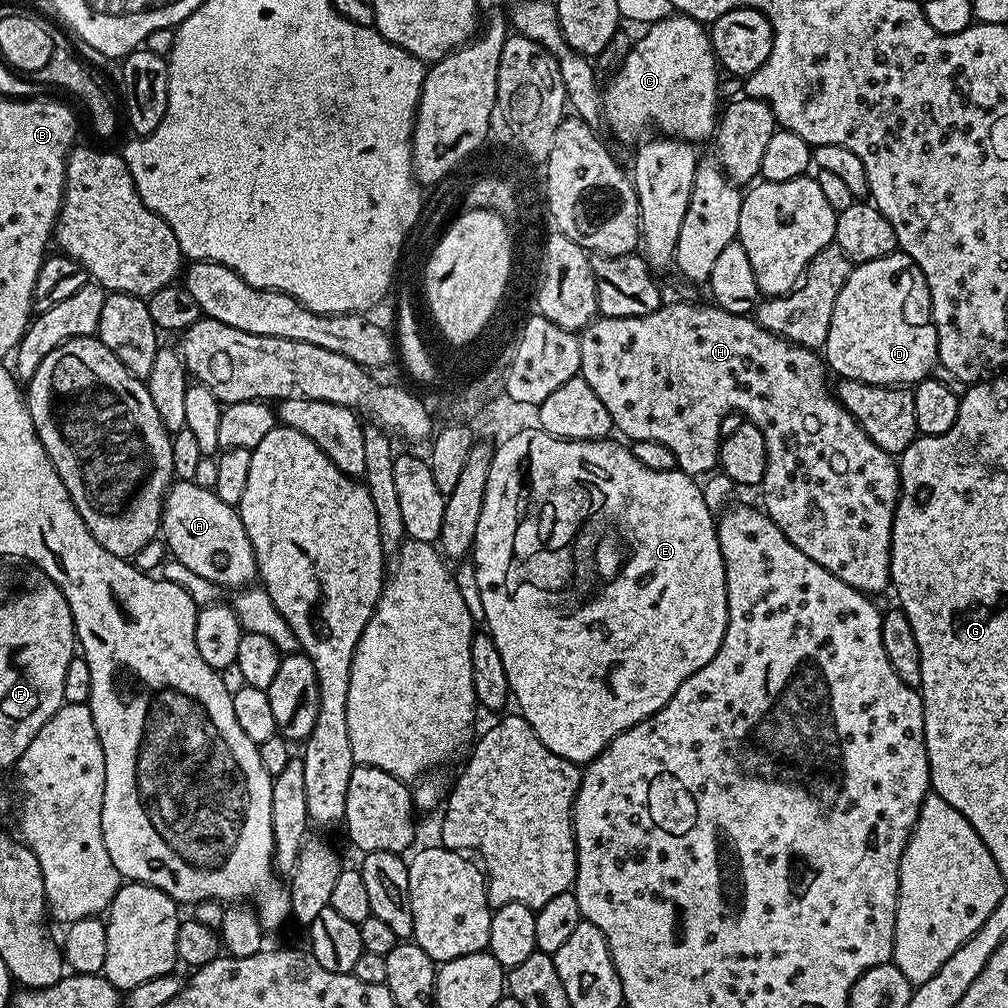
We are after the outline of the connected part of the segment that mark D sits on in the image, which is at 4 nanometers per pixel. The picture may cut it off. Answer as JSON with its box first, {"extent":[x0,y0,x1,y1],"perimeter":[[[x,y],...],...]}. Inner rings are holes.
{"extent":[822,250,938,386],"perimeter":[[[899,250],[891,252],[886,258],[874,258],[874,262],[866,262],[865,264],[857,264],[852,269],[850,278],[846,278],[846,286],[842,286],[842,290],[838,294],[838,302],[834,302],[834,318],[830,318],[830,334],[826,334],[826,342],[822,349],[823,359],[826,361],[827,367],[833,373],[837,372],[837,377],[845,380],[857,380],[863,384],[887,384],[889,386],[915,386],[921,380],[925,380],[930,373],[937,367],[938,357],[938,334],[936,327],[932,323],[932,299],[930,298],[930,290],[926,278],[922,274],[919,266],[912,259]]]}

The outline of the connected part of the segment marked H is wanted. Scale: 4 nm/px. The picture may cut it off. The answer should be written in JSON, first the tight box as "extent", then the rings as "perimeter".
{"extent":[578,302,900,594],"perimeter":[[[668,302],[661,303],[658,310],[654,310],[645,316],[631,316],[630,318],[614,318],[613,316],[600,316],[592,321],[591,324],[579,333],[580,337],[580,370],[578,375],[584,379],[590,386],[590,390],[594,390],[594,394],[598,394],[598,398],[602,398],[602,406],[606,406],[606,410],[610,414],[615,431],[621,432],[622,435],[628,436],[629,441],[633,440],[653,440],[654,442],[662,442],[664,446],[674,454],[676,459],[676,468],[684,472],[687,476],[695,476],[697,478],[703,477],[705,474],[711,473],[718,464],[718,453],[720,450],[720,423],[726,414],[731,412],[738,412],[744,417],[749,424],[756,424],[758,430],[762,430],[762,434],[766,438],[766,454],[768,455],[768,475],[766,477],[766,489],[768,488],[768,505],[766,511],[770,519],[777,524],[782,530],[782,534],[786,534],[786,538],[794,546],[798,546],[798,550],[802,550],[802,554],[806,554],[806,558],[810,558],[814,562],[818,562],[818,566],[822,566],[826,570],[830,570],[830,574],[834,574],[838,578],[842,578],[842,582],[846,582],[852,588],[857,588],[859,592],[865,594],[876,594],[872,592],[880,592],[885,587],[889,587],[892,571],[890,570],[890,562],[892,561],[892,527],[894,526],[894,514],[896,513],[896,501],[900,498],[900,470],[897,461],[894,459],[893,453],[887,452],[879,448],[870,437],[866,434],[866,430],[862,430],[862,426],[857,420],[850,415],[845,408],[840,407],[835,395],[830,391],[830,384],[828,388],[828,376],[826,371],[825,361],[822,359],[819,351],[811,348],[803,348],[800,344],[792,344],[791,341],[785,340],[782,336],[776,336],[770,330],[766,330],[758,323],[751,315],[745,314],[739,316],[733,312],[727,312],[725,308],[717,308],[711,303],[708,304],[668,304]]]}

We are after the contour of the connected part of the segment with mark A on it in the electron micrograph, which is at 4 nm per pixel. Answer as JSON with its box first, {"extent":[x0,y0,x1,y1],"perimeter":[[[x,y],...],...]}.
{"extent":[160,480,257,589],"perimeter":[[[176,480],[164,493],[164,513],[160,519],[160,527],[171,559],[186,566],[186,570],[194,570],[198,578],[206,578],[206,582],[221,589],[240,588],[257,579],[256,555],[246,534],[246,526],[242,526],[240,521],[239,511],[233,505],[222,502],[222,498],[218,498],[211,487],[203,488],[196,480]]]}

